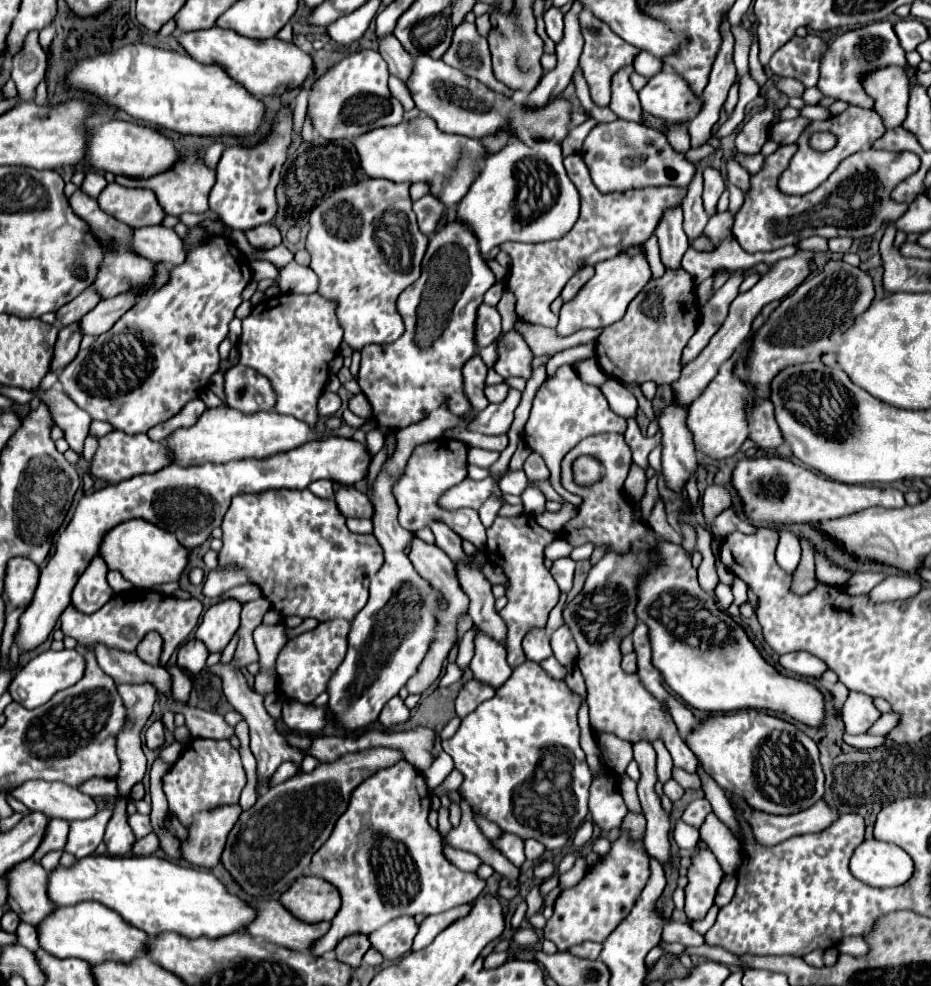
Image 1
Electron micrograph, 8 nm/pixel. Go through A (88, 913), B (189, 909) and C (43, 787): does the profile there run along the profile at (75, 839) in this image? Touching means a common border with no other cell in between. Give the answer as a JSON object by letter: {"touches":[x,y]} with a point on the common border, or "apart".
{"A":"apart","B":{"touches":[86,856]},"C":{"touches":[86,818]}}

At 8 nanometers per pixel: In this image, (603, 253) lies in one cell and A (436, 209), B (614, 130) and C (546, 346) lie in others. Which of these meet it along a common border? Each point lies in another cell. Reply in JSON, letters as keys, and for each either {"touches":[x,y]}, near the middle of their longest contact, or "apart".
{"A":"apart","B":{"touches":[624,190]},"C":{"touches":[536,324]}}

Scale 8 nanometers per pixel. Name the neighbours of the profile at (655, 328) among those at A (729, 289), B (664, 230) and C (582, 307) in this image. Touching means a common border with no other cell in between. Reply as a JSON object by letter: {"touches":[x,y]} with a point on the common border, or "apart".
{"A":{"touches":[690,338]},"B":{"touches":[673,269]},"C":{"touches":[628,304]}}

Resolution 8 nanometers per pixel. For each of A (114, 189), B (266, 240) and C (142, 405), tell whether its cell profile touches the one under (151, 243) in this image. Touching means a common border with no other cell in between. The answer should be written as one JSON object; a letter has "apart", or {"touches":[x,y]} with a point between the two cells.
{"A":{"touches":[148,226]},"B":"apart","C":{"touches":[183,261]}}

